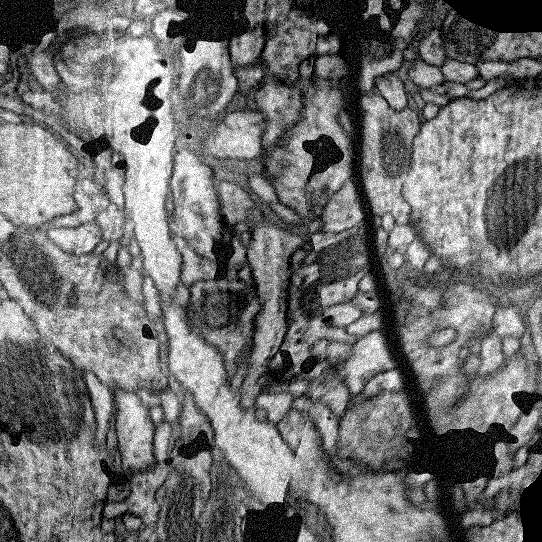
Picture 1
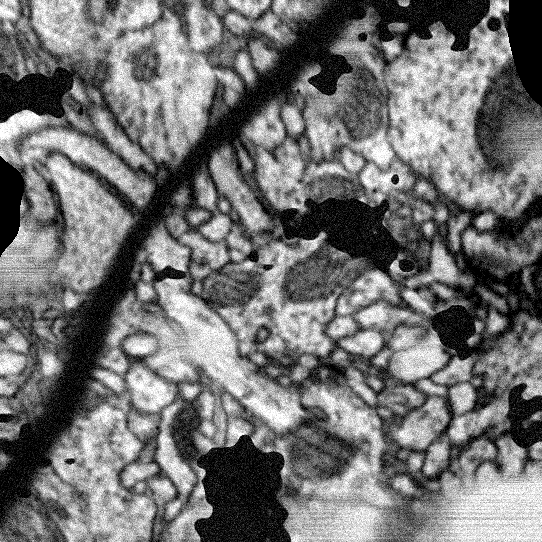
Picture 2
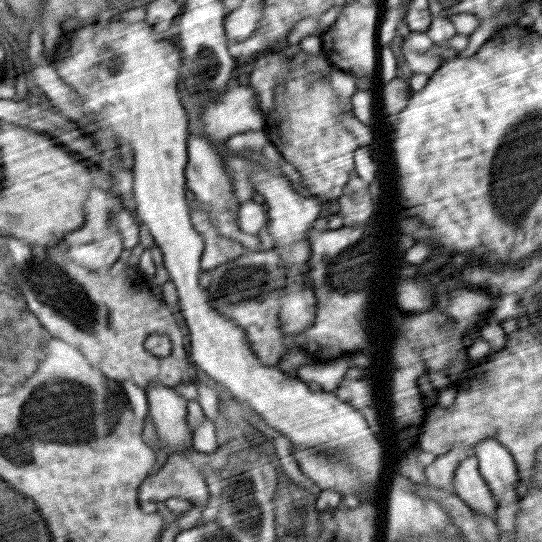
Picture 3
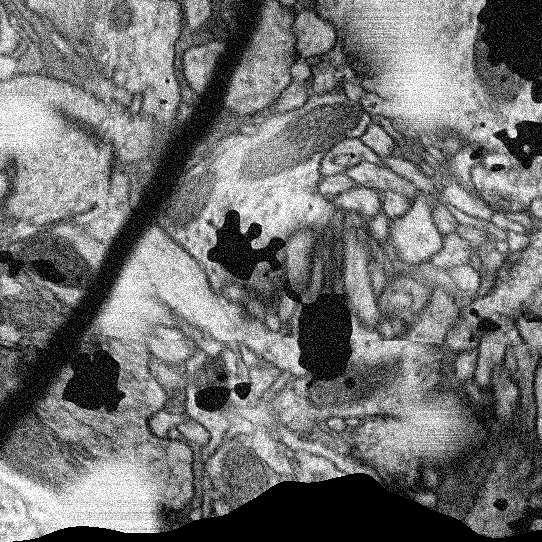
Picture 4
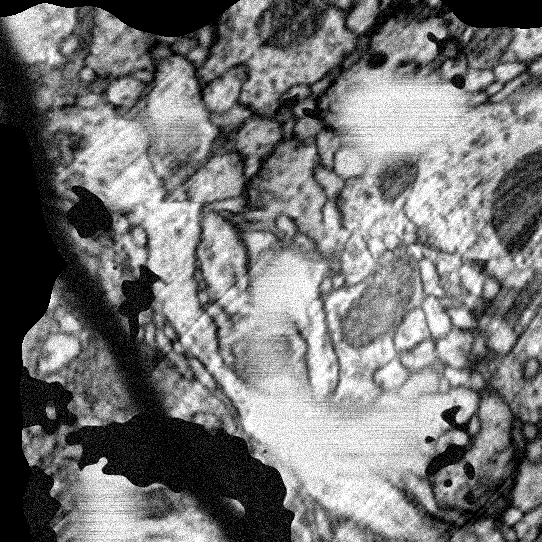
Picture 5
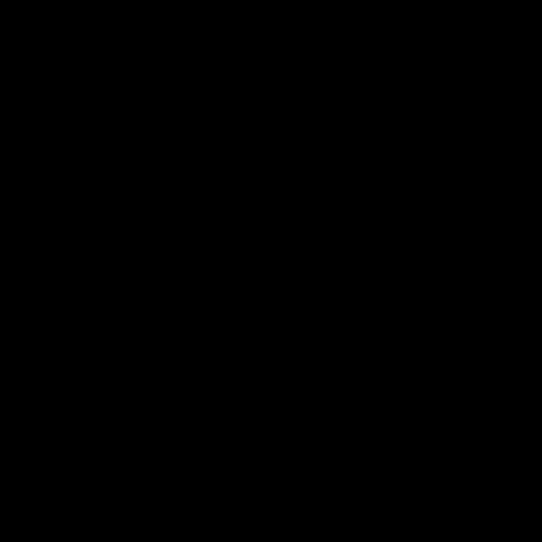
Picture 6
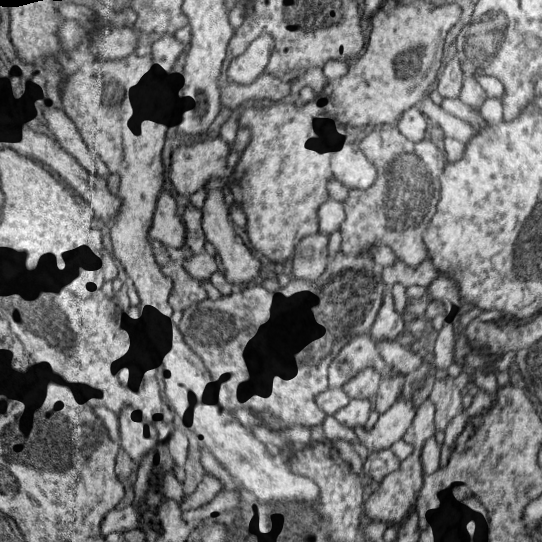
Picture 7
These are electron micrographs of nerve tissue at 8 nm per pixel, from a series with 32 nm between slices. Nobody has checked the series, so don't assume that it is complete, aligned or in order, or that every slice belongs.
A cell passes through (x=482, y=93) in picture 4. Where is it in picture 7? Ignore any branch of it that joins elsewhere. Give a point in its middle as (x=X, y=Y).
(x=532, y=216)

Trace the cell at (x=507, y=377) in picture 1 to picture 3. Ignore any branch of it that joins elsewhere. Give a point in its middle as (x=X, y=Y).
(x=505, y=402)

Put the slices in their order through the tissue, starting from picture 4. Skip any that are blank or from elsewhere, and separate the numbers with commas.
4, 2, 7, 3, 5, 1

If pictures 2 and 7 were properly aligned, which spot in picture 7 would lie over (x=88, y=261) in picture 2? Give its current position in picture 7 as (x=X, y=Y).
(x=31, y=235)

